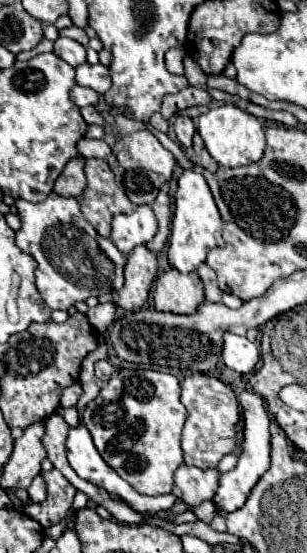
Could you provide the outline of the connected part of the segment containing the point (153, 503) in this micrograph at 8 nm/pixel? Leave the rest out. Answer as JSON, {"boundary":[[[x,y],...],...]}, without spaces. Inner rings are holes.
{"boundary":[[[82,424],[76,426],[76,428],[70,428],[70,432],[68,432],[68,444],[66,444],[66,456],[68,456],[70,466],[74,468],[74,472],[76,472],[82,480],[88,480],[88,482],[92,482],[92,484],[98,486],[98,488],[104,488],[106,492],[116,494],[128,508],[132,508],[132,510],[138,512],[138,514],[158,514],[158,512],[162,512],[162,510],[168,510],[168,508],[172,506],[172,500],[176,500],[174,494],[164,494],[164,496],[156,496],[156,498],[138,494],[126,480],[122,480],[120,476],[116,476],[116,472],[112,472],[112,468],[108,468],[108,464],[104,464],[102,456],[96,452],[96,446],[92,444],[90,432],[88,432]]]}

